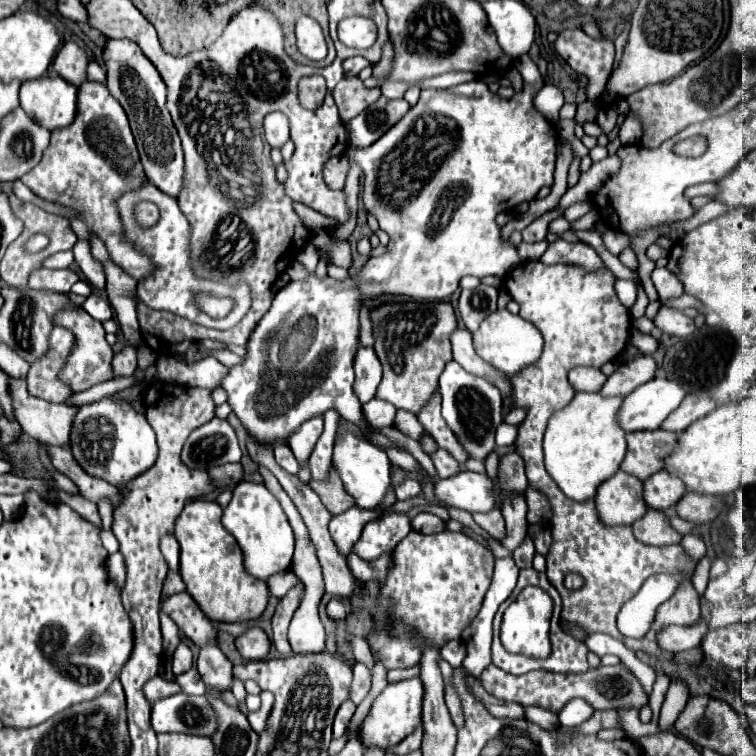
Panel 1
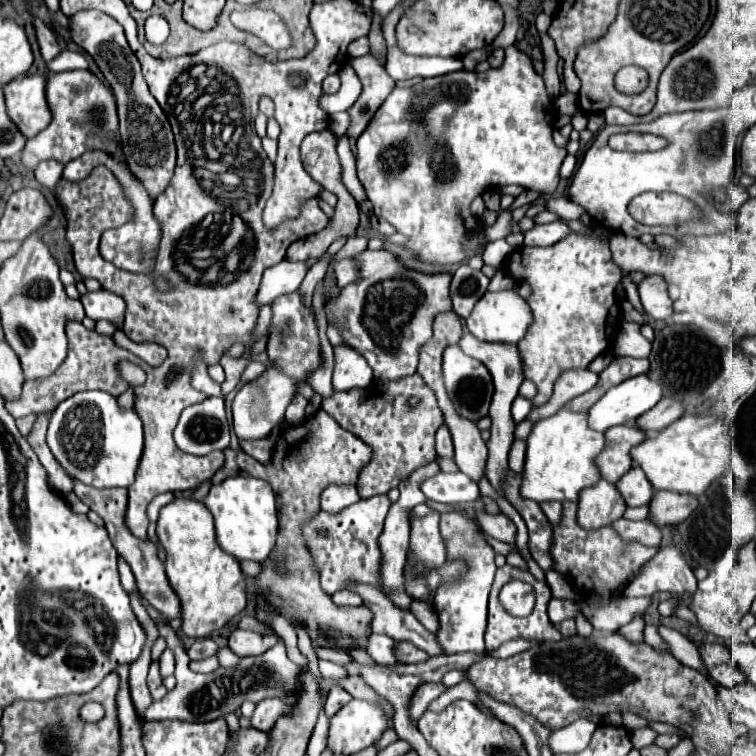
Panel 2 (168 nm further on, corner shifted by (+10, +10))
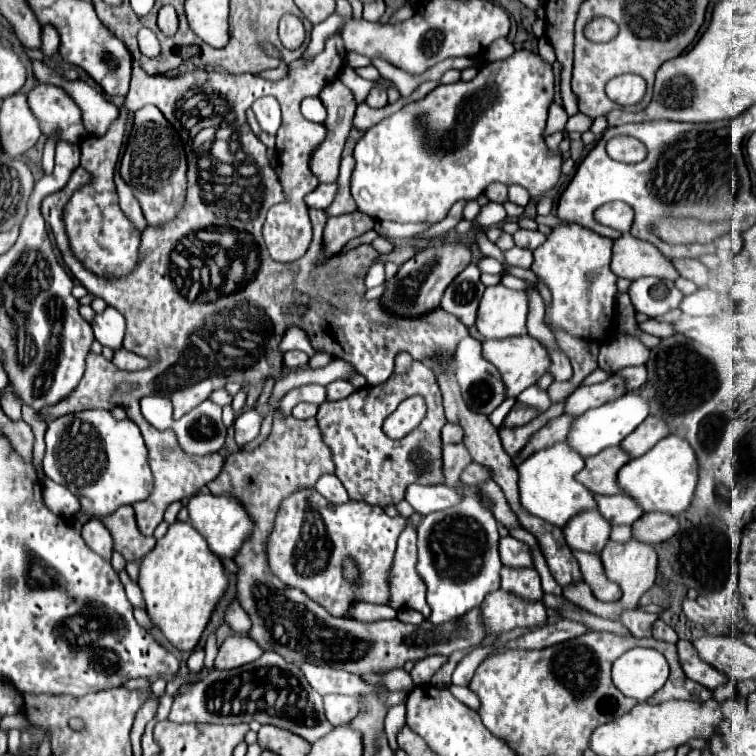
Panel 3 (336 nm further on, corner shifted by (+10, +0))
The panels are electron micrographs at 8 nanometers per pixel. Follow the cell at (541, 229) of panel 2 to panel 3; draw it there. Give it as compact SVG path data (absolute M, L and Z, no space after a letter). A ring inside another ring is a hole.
M518 230L512 238L518 248L528 248L528 250L536 250L546 240L546 236L538 230Z

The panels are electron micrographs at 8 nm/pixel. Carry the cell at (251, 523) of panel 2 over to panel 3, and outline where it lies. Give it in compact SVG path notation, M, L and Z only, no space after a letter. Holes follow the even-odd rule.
M196 494L190 498L186 508L190 512L190 524L206 538L210 550L220 558L224 558L224 556L234 558L234 554L240 550L240 546L244 544L244 540L252 532L252 520L250 520L246 508L230 496Z

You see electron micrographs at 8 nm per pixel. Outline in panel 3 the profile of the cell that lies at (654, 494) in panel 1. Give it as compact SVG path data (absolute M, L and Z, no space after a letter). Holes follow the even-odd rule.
M616 494L616 496L596 496L598 512L610 520L612 526L620 524L634 524L642 516L642 508L626 494Z

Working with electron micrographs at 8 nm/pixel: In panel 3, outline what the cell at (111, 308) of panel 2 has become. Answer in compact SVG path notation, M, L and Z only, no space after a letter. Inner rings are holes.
M108 306L102 314L96 314L92 322L92 330L94 330L96 340L102 346L108 346L112 352L116 352L116 348L122 348L126 320L116 308Z

